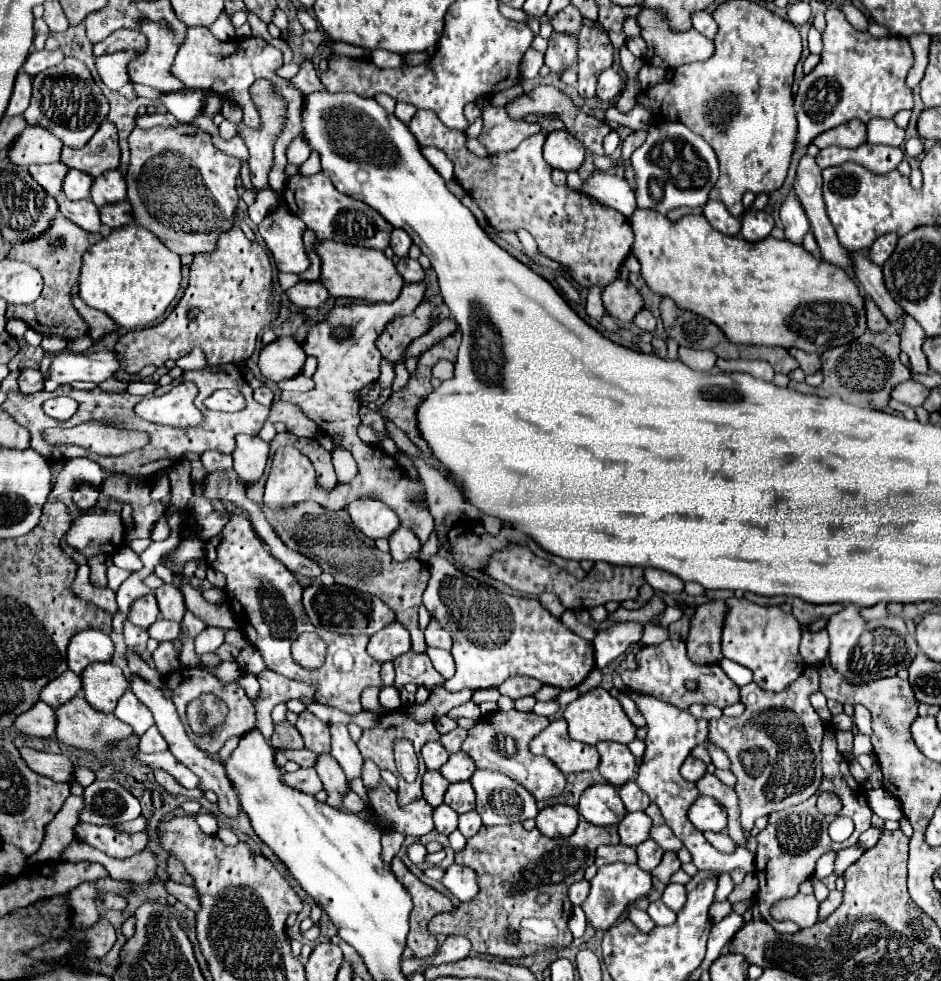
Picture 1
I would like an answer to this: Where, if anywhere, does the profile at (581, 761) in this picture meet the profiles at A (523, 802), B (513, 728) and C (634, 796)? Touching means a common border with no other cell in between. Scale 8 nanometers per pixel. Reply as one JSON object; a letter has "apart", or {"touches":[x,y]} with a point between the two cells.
{"A":"apart","B":{"touches":[544,755]},"C":"apart"}

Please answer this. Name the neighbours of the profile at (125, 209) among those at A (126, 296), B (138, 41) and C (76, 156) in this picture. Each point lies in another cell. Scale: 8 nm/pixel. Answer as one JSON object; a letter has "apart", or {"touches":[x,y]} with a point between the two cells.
{"A":{"touches":[122,225]},"B":"apart","C":"apart"}

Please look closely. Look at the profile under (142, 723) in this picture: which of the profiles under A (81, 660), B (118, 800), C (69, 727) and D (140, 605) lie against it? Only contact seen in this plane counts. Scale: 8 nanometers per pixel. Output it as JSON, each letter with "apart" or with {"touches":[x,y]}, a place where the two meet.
{"A":"apart","B":"apart","C":{"touches":[123,721]},"D":"apart"}

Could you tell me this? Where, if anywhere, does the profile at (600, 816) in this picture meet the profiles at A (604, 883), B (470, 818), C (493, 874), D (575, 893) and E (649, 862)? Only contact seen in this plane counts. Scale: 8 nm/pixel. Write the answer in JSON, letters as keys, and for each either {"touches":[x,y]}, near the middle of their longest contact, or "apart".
{"A":"apart","B":"apart","C":{"touches":[597,825]},"D":"apart","E":"apart"}

